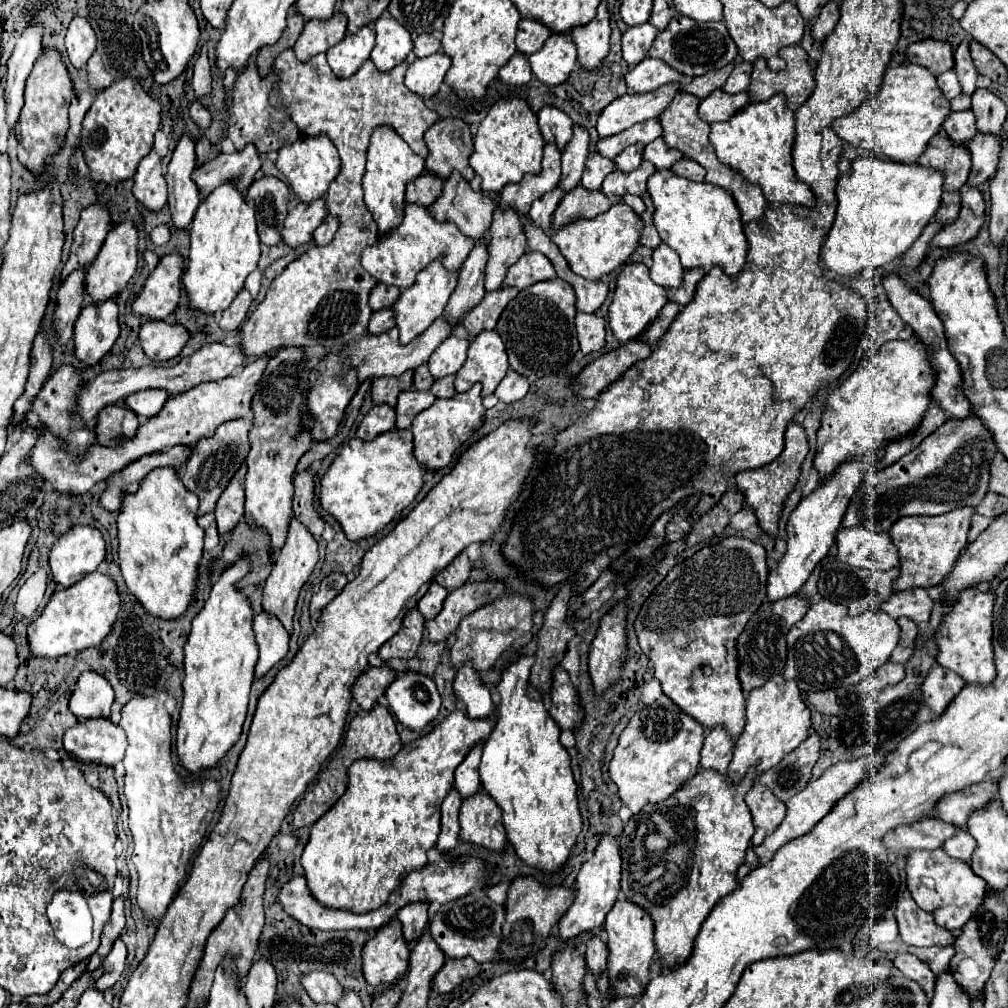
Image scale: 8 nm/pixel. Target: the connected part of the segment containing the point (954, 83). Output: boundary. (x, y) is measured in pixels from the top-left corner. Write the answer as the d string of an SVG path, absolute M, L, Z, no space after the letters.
M950 70L950 72L940 74L938 76L938 88L942 90L942 94L944 94L946 100L952 100L954 96L958 96L960 94L960 82L956 78L956 72Z

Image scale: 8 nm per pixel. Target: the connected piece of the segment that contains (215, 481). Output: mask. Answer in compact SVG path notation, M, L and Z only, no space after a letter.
M234 418L232 422L224 422L216 428L216 432L208 438L200 438L196 448L192 450L192 456L186 464L186 472L182 476L182 482L188 490L192 490L200 498L198 516L204 516L214 510L220 494L236 474L236 470L246 462L250 444L248 444L248 432L252 428L252 420L248 418Z

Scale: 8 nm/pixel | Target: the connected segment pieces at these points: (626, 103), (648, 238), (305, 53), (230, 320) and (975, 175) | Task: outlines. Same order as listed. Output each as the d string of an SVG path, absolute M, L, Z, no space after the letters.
M674 82L660 86L660 90L654 90L652 94L624 94L616 98L616 102L610 102L604 114L600 114L598 118L600 138L614 136L640 120L660 116L680 88L682 84Z
M644 192L644 194L642 194L642 200L644 200L644 204L646 204L646 210L640 214L640 218L642 218L642 222L644 222L644 228L642 228L642 234L640 234L640 244L646 246L646 248L650 248L650 250L654 250L662 240L660 240L660 236L658 236L658 232L656 232L656 228L653 224L654 207L650 194Z
M334 14L326 22L308 20L298 42L294 44L294 54L300 62L308 62L312 56L326 52L346 36L344 14Z
M240 290L240 294L236 296L236 300L232 302L232 306L228 310L224 310L218 326L224 330L224 332L234 332L238 330L238 326L244 322L246 314L248 314L248 308L250 308L252 300L250 300L250 294L248 290Z
M978 134L968 144L968 150L972 156L972 170L966 184L978 188L996 172L996 162L1000 158L1000 138Z

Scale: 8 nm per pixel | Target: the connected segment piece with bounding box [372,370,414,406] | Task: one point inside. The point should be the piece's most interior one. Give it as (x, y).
(384, 390)

